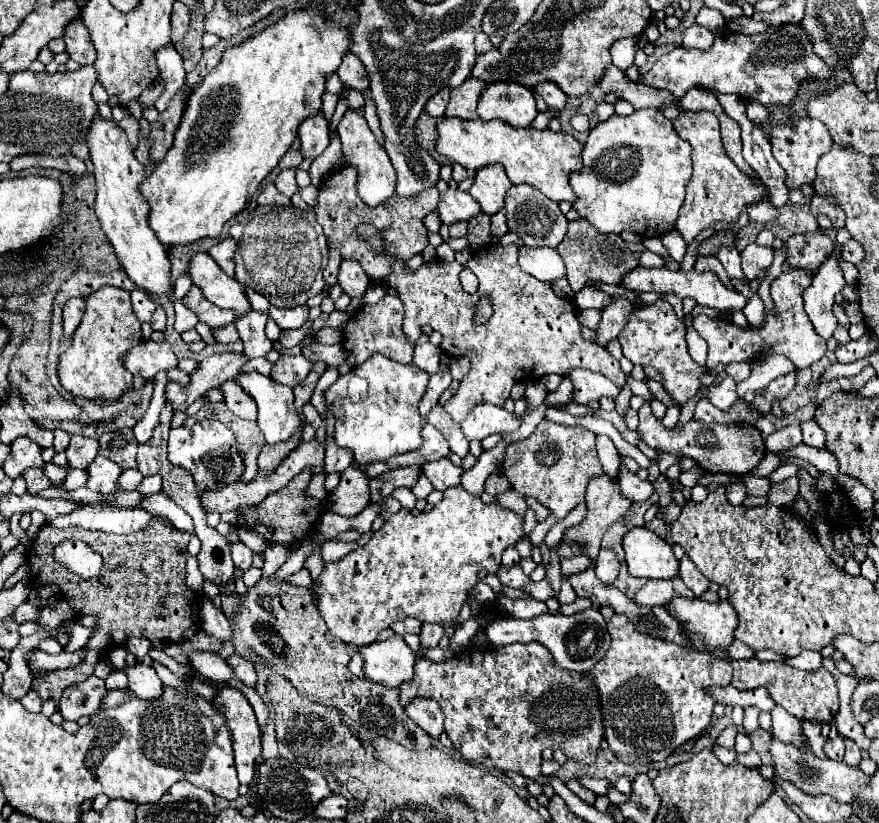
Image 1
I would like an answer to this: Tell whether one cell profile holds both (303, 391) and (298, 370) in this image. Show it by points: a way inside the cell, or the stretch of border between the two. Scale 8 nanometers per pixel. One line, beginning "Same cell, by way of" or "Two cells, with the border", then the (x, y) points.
Two cells, with the border (293, 389), (296, 386), (298, 386), (298, 384), (301, 384), (302, 380), (305, 380), (308, 377), (310, 370), (312, 370), (313, 368), (313, 364)

